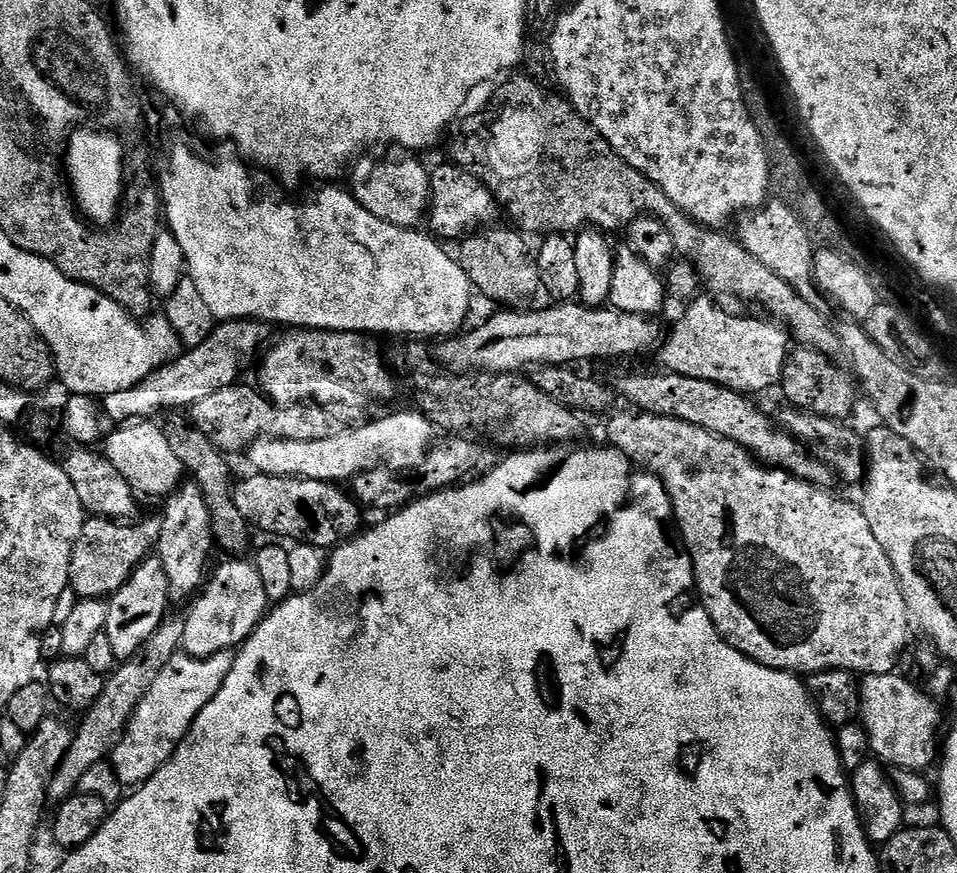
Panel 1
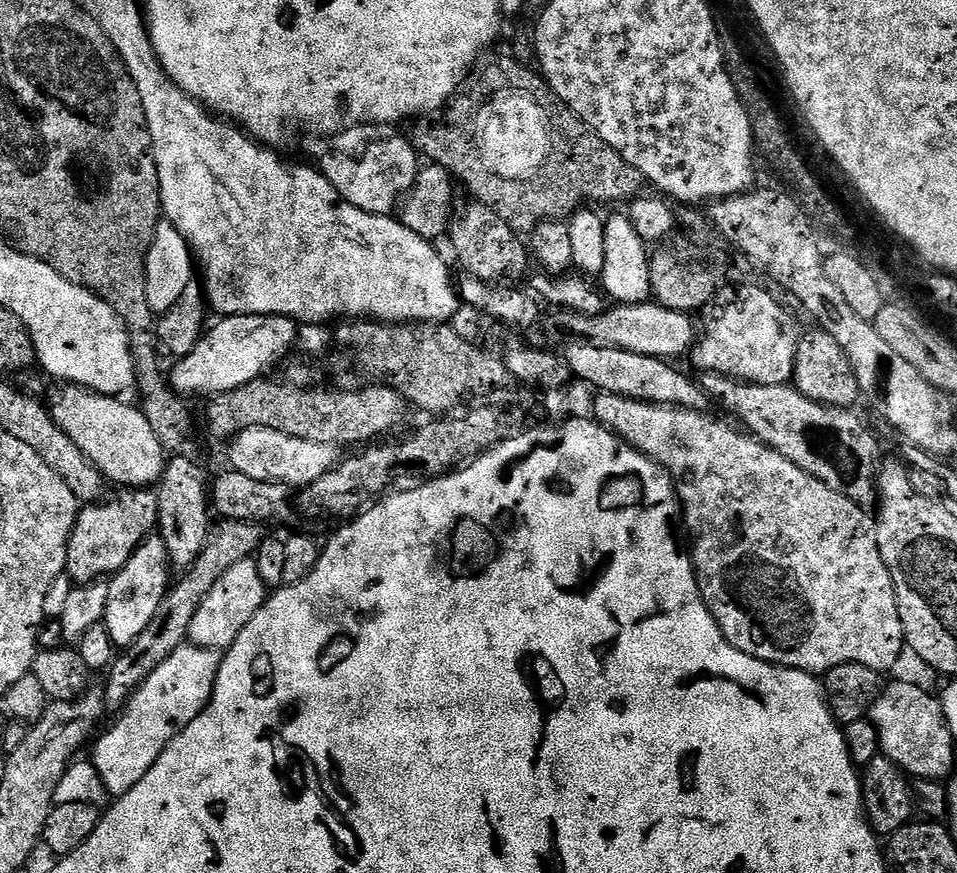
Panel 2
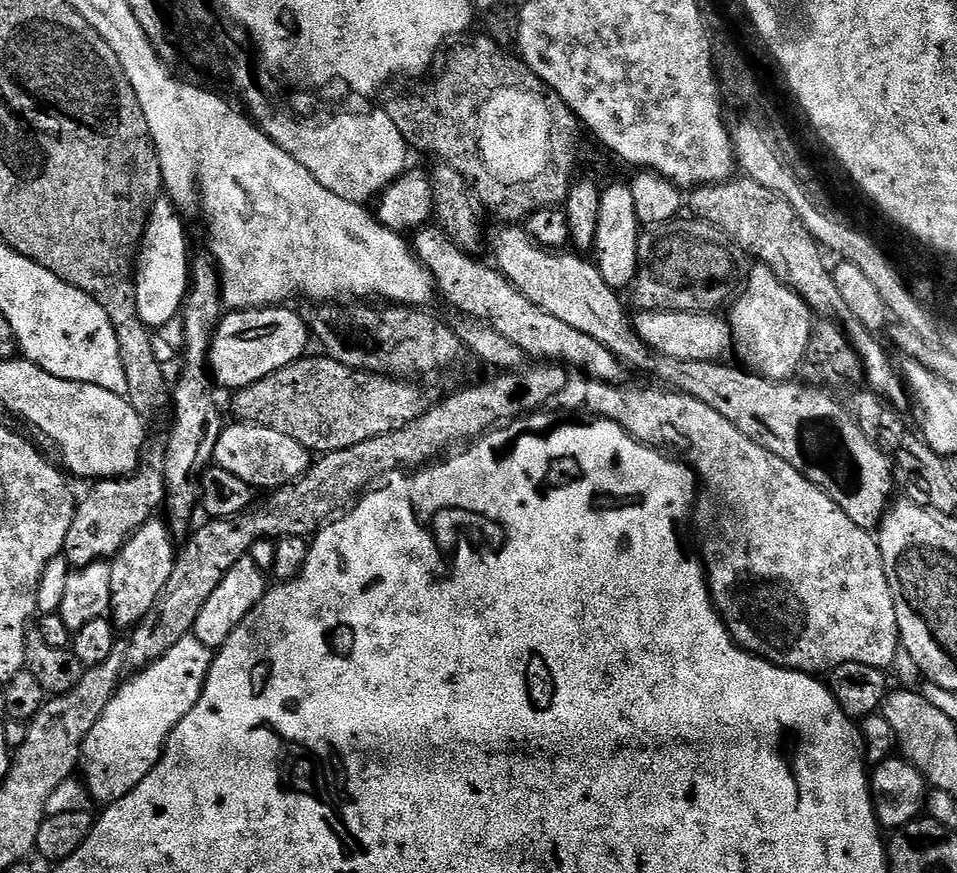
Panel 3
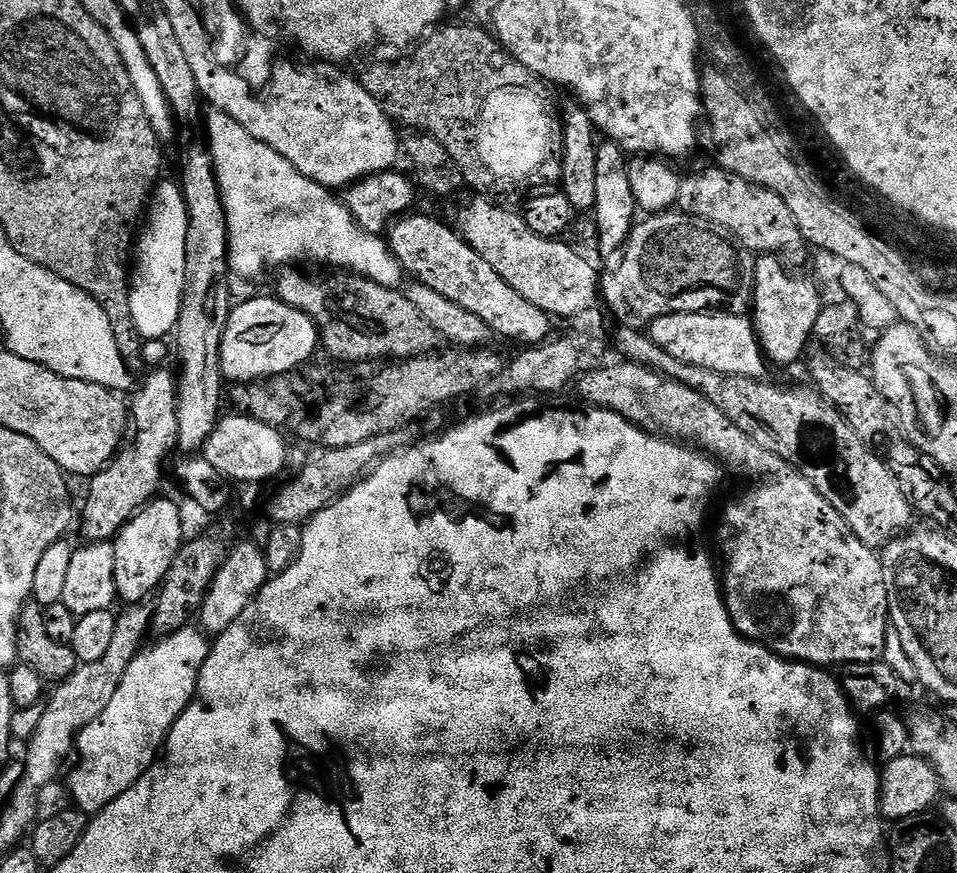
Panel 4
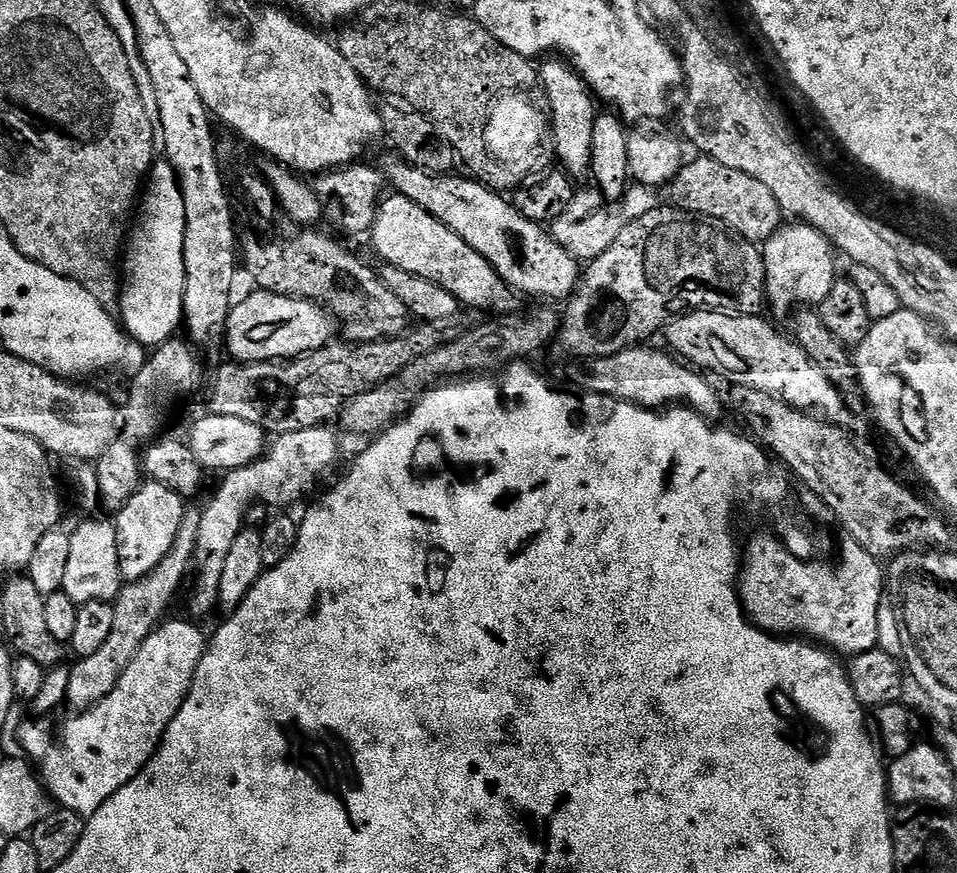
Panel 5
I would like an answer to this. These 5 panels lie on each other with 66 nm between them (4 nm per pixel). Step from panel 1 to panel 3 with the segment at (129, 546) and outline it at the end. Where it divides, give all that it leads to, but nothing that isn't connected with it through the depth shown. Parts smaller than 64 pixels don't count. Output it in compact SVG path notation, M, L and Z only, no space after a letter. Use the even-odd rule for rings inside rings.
M156 450L149 451L146 459L140 467L132 473L131 476L122 476L119 478L100 478L95 481L96 484L76 505L74 522L70 522L70 531L66 534L63 555L67 556L68 563L73 569L89 568L92 564L111 561L126 546L126 542L135 534L147 520L153 519L156 512L161 511L165 503L168 491L164 481L164 453Z

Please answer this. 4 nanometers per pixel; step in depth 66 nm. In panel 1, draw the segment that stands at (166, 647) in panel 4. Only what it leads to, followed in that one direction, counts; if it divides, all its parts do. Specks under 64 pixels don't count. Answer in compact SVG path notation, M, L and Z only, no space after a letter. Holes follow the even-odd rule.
M181 650L174 658L170 658L170 662L166 662L162 674L154 678L154 686L146 690L146 698L138 702L119 742L112 750L110 763L116 769L122 785L145 784L162 765L171 760L194 718L198 718L206 704L224 688L226 676L230 674L235 661L235 651L222 651L205 660L195 660Z

